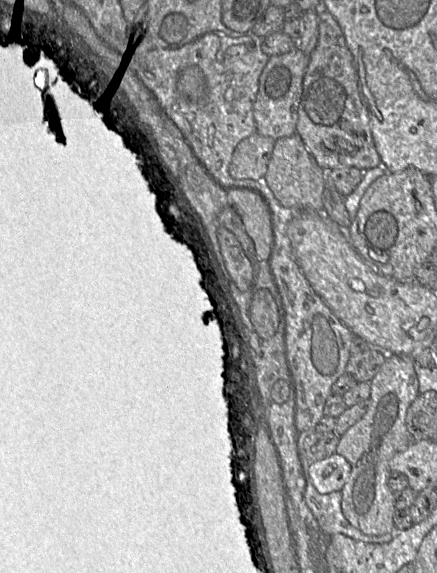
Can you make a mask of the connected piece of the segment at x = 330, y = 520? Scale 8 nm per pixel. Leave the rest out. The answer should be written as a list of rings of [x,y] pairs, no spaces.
[[[302,441],[299,442],[299,453],[303,461],[306,480],[306,503],[312,510],[315,518],[323,530],[325,530],[331,536],[334,534],[344,534],[354,540],[365,543],[385,544],[392,540],[393,533],[387,533],[379,536],[366,535],[350,524],[342,512],[341,491],[321,494],[314,487],[310,474],[307,472],[307,466],[310,466],[311,463],[309,463],[308,459],[306,458]]]

